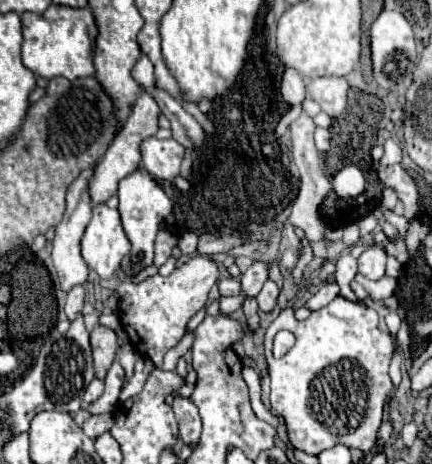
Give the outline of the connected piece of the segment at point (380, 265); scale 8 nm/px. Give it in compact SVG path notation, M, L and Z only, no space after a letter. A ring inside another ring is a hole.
M370 246L358 258L358 272L370 280L382 278L384 266L386 266L386 252L382 246Z

